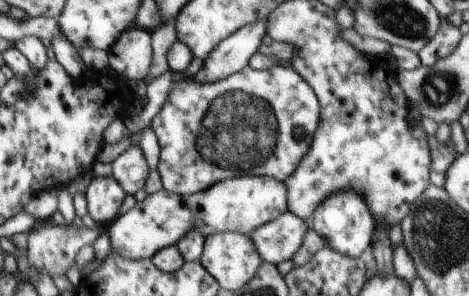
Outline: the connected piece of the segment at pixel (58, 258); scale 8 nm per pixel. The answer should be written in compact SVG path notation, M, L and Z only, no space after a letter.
M51 219L45 220L29 238L29 263L31 266L35 267L39 273L47 274L51 278L59 275L66 275L67 270L75 265L79 250L83 250L85 246L95 244L97 238L106 230L106 227L93 230L85 226L83 228L78 228L77 225L69 224L60 226Z

